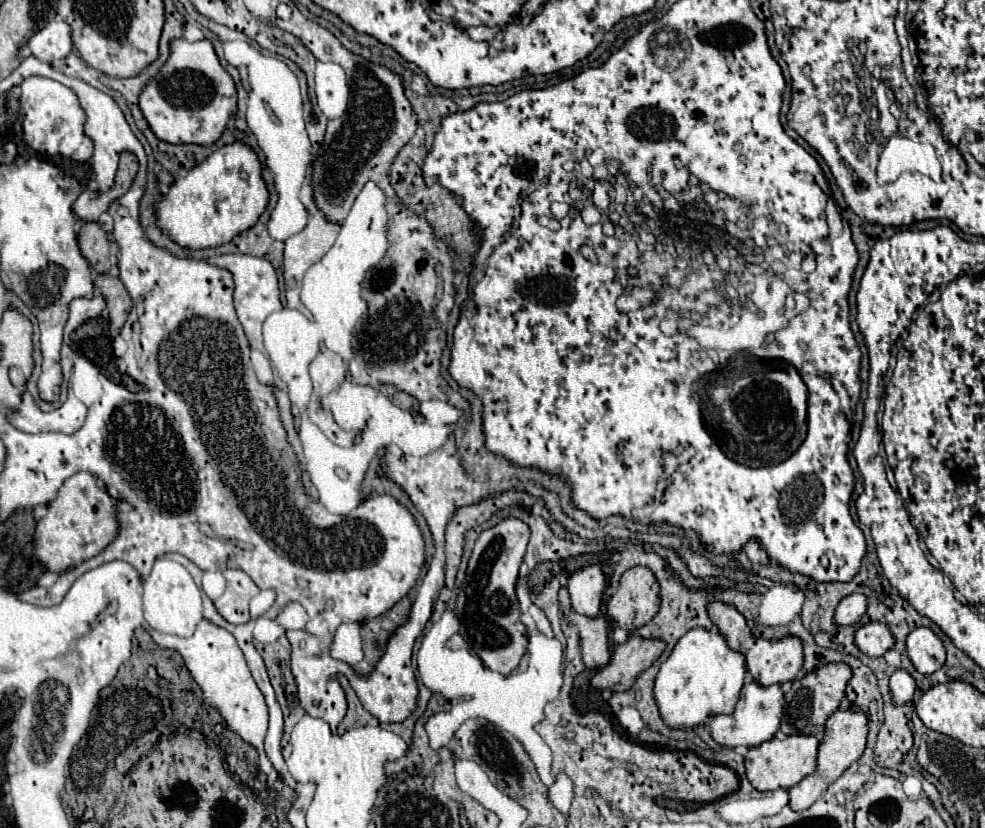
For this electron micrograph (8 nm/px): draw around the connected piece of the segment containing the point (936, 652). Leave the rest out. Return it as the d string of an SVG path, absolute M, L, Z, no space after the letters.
M917 627L907 637L907 655L921 673L935 673L945 663L945 645L929 627Z

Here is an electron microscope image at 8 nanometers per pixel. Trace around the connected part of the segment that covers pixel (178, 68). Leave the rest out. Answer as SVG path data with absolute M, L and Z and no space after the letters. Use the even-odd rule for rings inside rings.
M171 41L171 57L147 83L139 107L153 133L167 143L211 145L223 135L231 115L237 111L237 89L231 75L219 63L211 41Z

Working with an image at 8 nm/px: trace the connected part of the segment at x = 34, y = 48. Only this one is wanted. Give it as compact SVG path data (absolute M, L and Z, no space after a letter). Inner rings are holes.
M63 19L47 23L29 39L29 51L47 63L63 59L73 49L73 31L71 25Z

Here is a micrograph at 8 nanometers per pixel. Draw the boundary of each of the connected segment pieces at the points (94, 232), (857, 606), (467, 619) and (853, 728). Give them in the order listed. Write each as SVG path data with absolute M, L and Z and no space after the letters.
M87 221L85 225L81 223L77 239L83 255L97 271L105 273L113 265L117 265L119 245L115 241L109 241L109 233L99 223L95 221Z
M851 593L841 599L835 611L835 623L839 625L851 625L859 621L867 611L867 597L863 593Z
M507 517L495 527L485 529L475 541L467 567L467 579L459 589L461 599L457 599L457 615L463 627L461 635L469 649L481 657L483 665L501 675L509 675L517 669L529 645L527 627L519 617L519 601L515 597L515 583L529 535L529 525L517 517Z
M845 709L845 711L835 711L825 725L825 737L821 739L819 745L819 757L817 757L817 771L807 775L803 781L799 781L797 785L793 785L789 789L791 795L791 809L793 811L803 811L807 807L811 807L819 795L823 795L823 791L837 779L843 775L843 771L855 763L863 751L865 751L865 741L867 741L867 731L869 731L869 719L861 709Z

